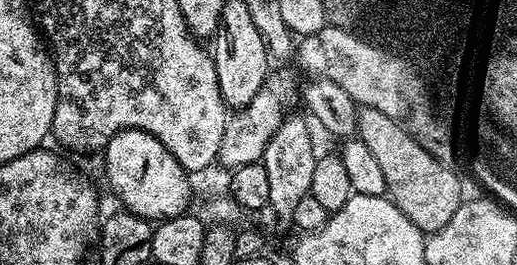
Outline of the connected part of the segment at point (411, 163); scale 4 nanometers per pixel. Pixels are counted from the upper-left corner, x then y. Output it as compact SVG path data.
M359 108L356 124L357 140L372 151L376 163L380 163L380 172L384 174L385 196L393 201L404 215L423 234L431 235L442 229L463 203L462 181L453 173L449 164L442 164L420 146L392 119L383 112Z

